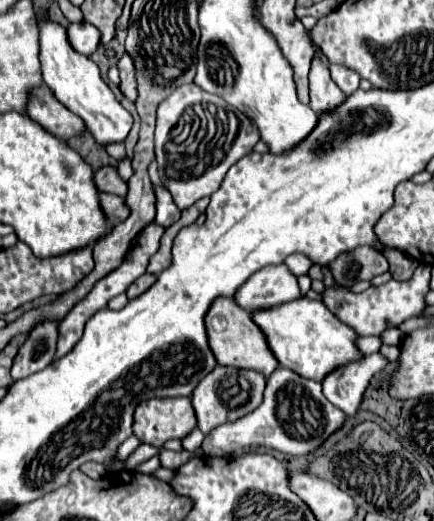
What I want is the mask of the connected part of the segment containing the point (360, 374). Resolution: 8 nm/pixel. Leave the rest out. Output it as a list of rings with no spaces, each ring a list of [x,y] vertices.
[[[373,353],[349,365],[341,365],[323,379],[323,395],[345,415],[355,415],[373,373],[381,371],[385,365],[387,361],[383,361],[379,353]]]

